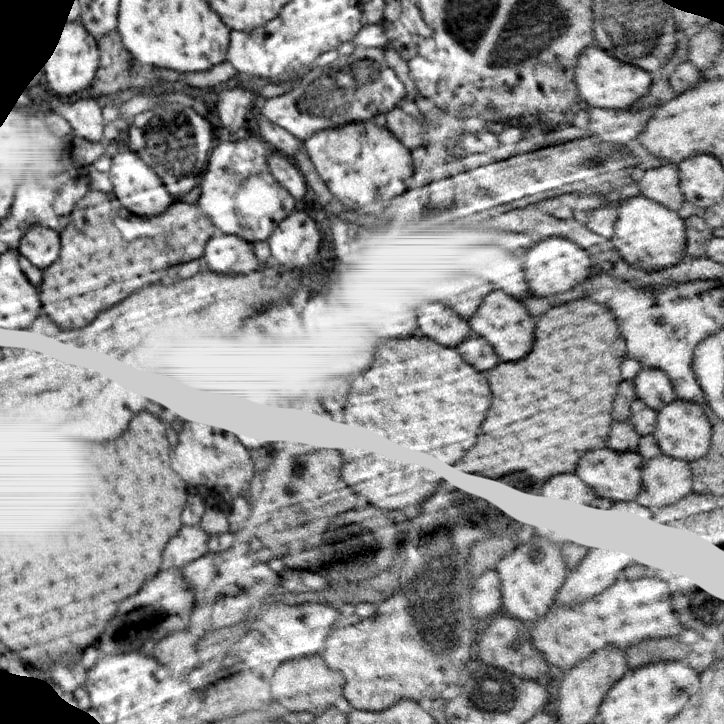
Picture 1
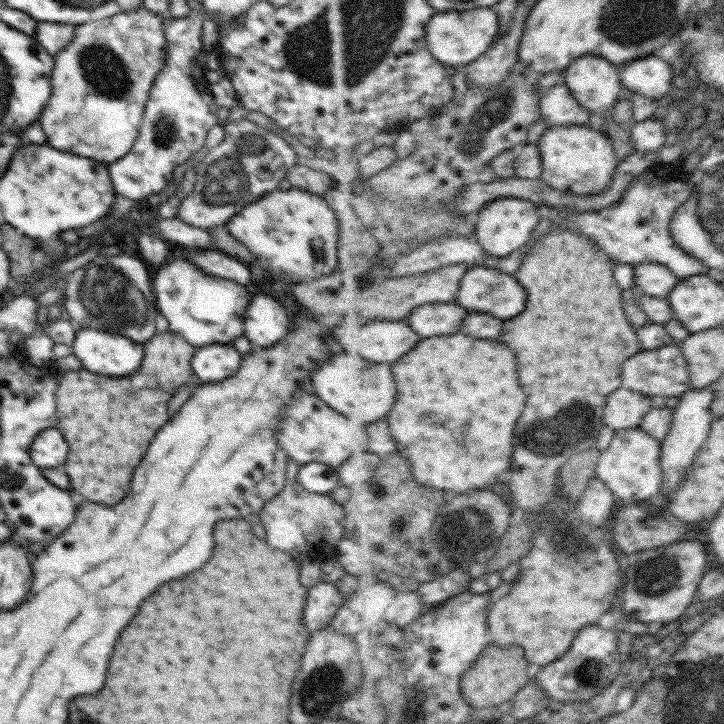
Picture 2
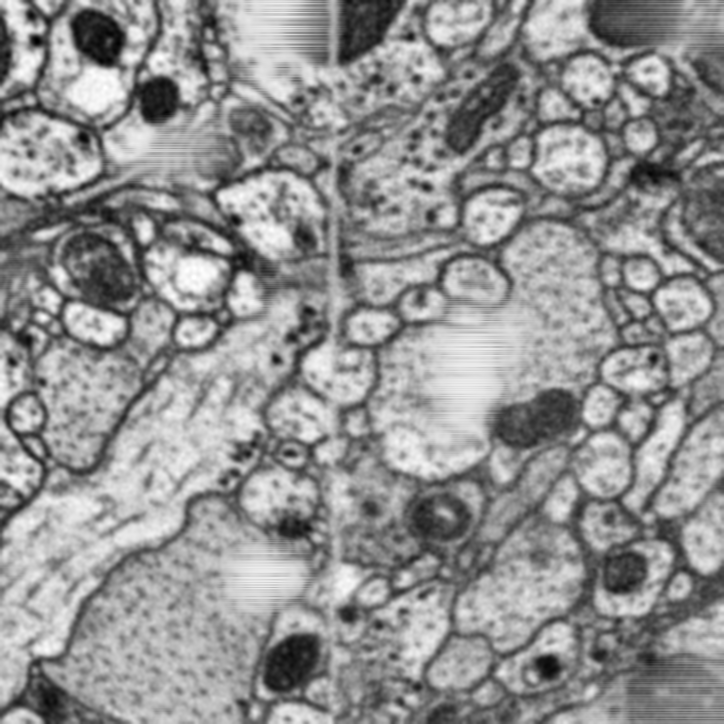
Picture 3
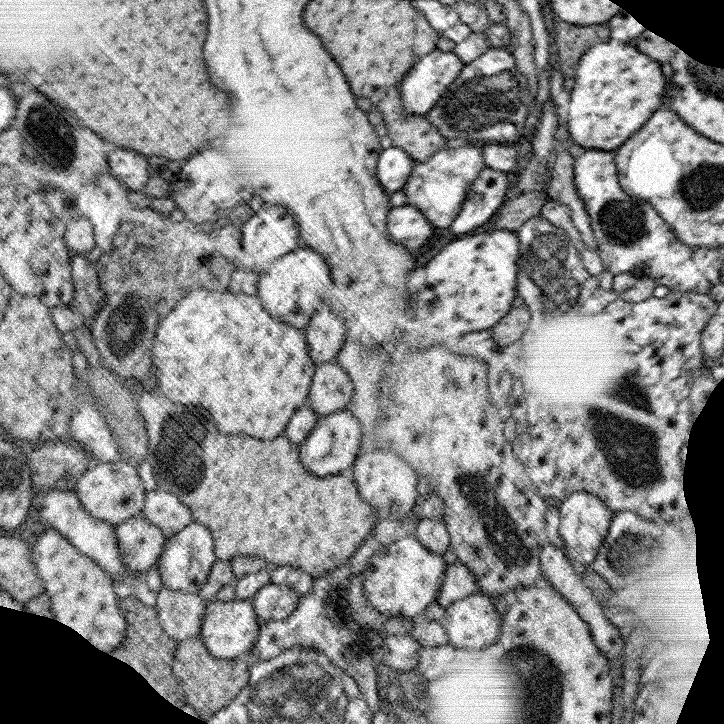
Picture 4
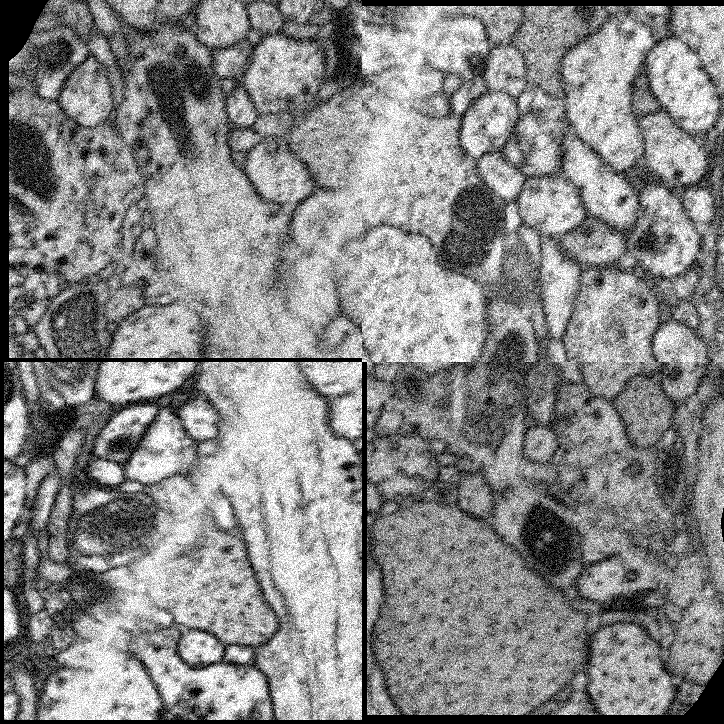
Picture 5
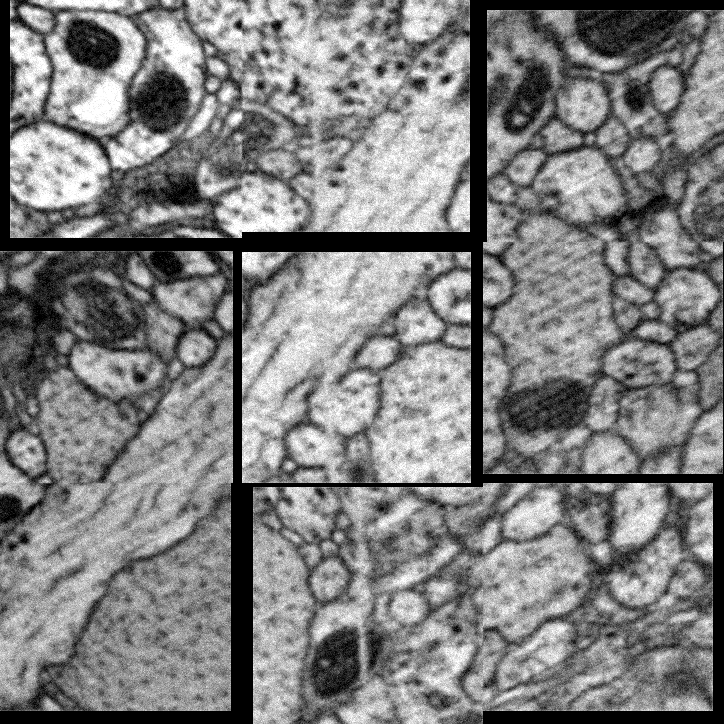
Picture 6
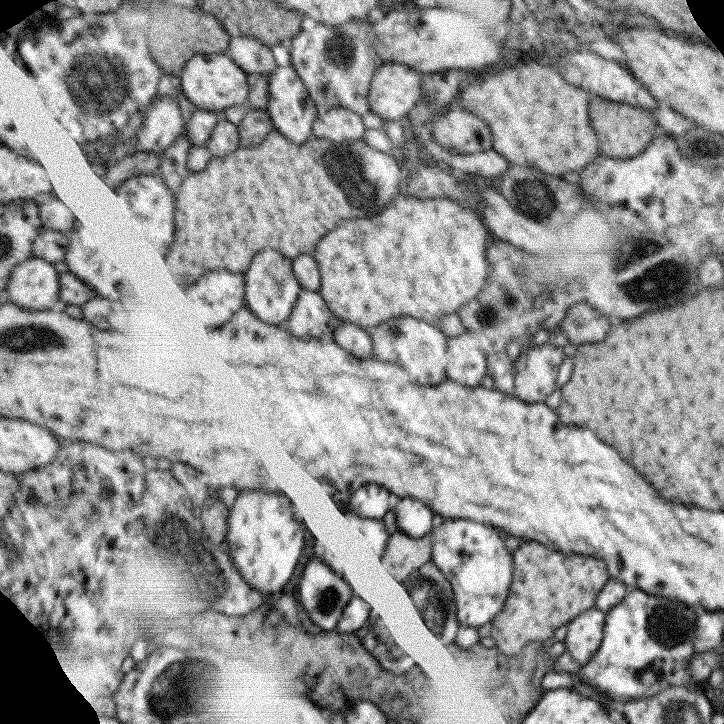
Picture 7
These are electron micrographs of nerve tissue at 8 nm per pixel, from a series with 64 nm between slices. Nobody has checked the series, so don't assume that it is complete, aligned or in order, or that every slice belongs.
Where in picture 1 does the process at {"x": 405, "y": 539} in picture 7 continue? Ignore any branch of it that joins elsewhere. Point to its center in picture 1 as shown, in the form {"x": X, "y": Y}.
{"x": 94, "y": 271}

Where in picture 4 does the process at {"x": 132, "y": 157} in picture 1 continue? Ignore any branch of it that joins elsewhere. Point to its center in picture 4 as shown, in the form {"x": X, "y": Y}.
{"x": 427, "y": 80}

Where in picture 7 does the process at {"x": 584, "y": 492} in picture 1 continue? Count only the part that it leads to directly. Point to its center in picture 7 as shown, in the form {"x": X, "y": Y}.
{"x": 336, "y": 122}

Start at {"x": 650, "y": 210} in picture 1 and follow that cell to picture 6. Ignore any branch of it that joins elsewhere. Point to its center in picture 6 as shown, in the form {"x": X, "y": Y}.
{"x": 584, "y": 185}

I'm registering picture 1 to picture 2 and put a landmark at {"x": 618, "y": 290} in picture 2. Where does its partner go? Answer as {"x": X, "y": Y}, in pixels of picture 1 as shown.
{"x": 618, "y": 380}

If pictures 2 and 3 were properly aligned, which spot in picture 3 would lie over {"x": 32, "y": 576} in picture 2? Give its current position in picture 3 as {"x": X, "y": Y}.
{"x": 1, "y": 540}

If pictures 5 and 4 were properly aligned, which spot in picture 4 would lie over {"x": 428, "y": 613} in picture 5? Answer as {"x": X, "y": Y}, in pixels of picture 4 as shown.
{"x": 157, "y": 49}

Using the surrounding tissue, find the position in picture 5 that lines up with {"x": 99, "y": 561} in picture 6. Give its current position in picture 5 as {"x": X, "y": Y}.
{"x": 350, "y": 666}

